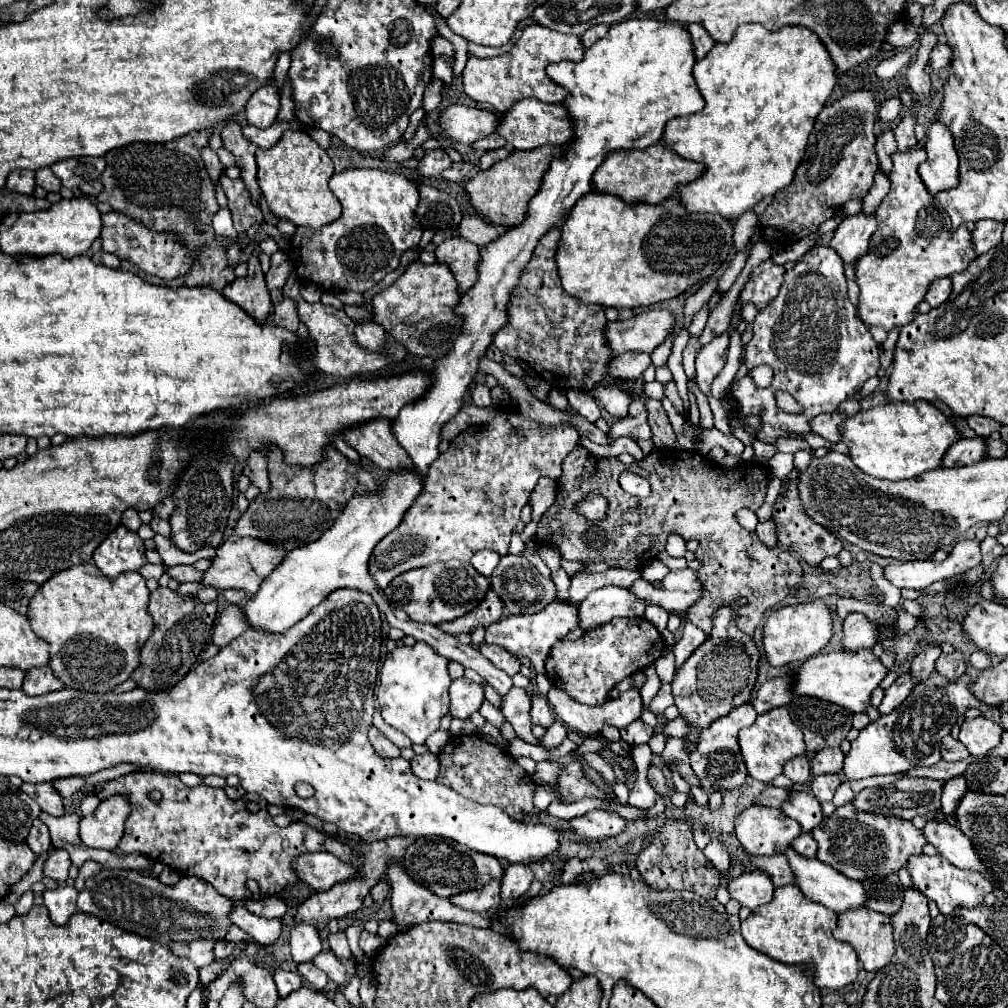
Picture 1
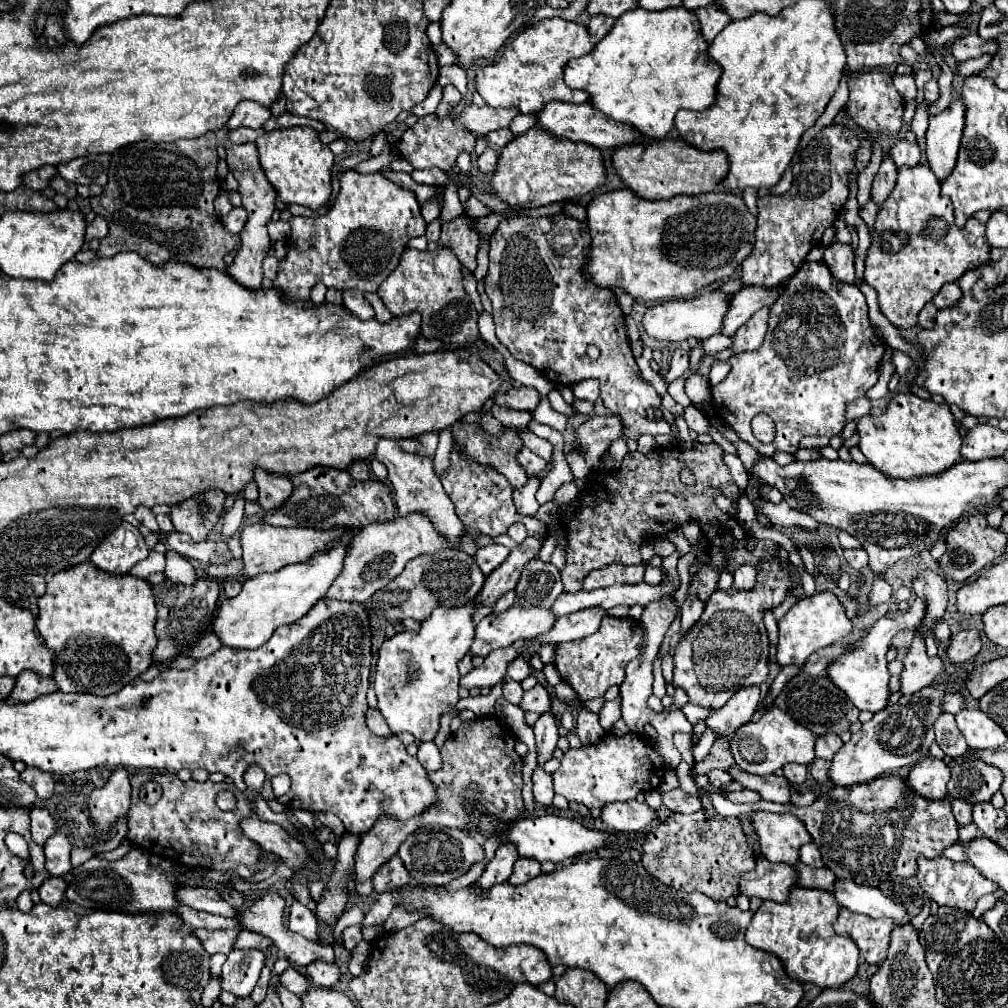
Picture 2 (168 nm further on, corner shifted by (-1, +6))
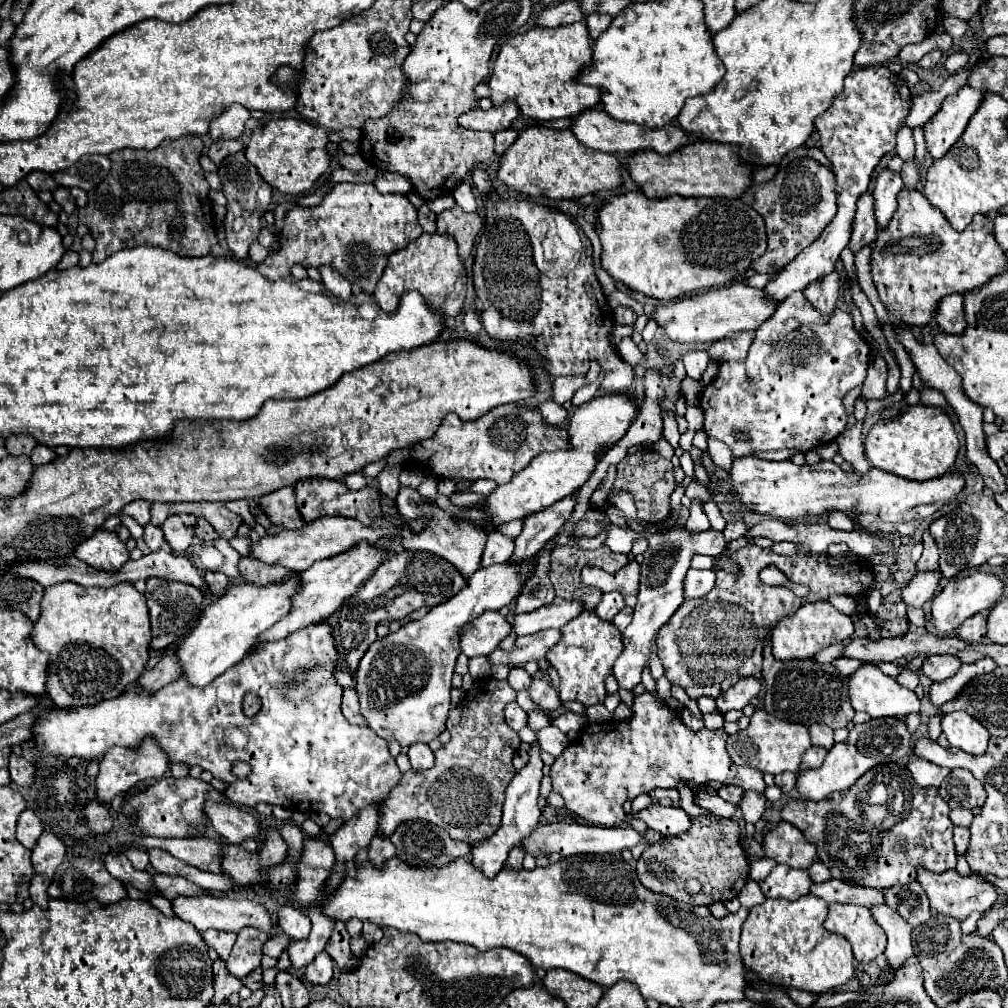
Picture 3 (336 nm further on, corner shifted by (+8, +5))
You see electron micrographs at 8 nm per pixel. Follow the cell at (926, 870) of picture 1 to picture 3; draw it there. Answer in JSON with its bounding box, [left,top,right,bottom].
[918,869,996,921]

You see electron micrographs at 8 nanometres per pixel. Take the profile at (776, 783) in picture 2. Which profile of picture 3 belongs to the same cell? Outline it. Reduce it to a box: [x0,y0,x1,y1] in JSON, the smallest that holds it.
[552,693,764,827]

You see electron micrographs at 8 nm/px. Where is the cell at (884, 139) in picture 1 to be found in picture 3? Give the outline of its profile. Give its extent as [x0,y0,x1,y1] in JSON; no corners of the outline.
[850,191,876,253]

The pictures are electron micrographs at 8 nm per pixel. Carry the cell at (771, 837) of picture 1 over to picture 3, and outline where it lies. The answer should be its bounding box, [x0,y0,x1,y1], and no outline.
[764,821,818,869]

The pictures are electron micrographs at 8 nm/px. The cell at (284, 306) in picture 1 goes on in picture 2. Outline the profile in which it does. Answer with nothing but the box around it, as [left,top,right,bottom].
[273,170,427,302]

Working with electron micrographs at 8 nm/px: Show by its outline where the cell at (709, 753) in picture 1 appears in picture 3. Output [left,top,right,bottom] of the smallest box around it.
[716,677,760,713]

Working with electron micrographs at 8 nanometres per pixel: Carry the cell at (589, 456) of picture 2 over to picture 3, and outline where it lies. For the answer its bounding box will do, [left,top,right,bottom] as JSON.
[378,403,570,499]

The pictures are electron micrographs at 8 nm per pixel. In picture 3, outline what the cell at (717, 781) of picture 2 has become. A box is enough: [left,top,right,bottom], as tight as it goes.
[718,785,744,805]

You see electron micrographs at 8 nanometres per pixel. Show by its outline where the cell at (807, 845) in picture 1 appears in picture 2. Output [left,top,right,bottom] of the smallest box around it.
[799,842,823,868]

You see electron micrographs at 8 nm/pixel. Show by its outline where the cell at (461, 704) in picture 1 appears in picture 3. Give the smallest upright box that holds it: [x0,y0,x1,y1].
[488,629,560,667]

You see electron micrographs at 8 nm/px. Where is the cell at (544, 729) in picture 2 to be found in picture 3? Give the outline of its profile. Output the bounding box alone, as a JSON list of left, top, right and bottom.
[470,743,544,877]

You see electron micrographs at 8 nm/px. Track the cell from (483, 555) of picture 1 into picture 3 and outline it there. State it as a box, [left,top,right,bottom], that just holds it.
[482,531,514,567]

